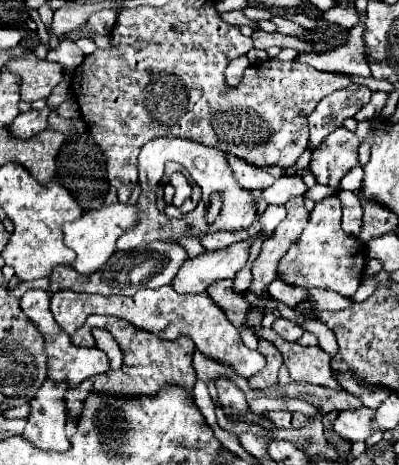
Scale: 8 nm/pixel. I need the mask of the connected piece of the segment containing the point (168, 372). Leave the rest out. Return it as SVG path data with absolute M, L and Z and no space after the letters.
M90 315L85 324L71 336L72 343L74 345L95 345L95 339L91 334L93 329L104 329L104 331L112 333L112 337L118 341L118 345L124 353L124 363L122 363L122 369L118 369L118 371L108 371L104 375L90 377L90 379L82 381L80 385L66 389L68 411L74 419L80 415L84 393L88 393L90 389L98 391L98 393L152 395L168 383L184 385L186 389L194 387L194 381L196 381L196 371L192 367L194 341L190 341L190 337L178 337L174 341L166 341L166 339L160 339L156 333L138 329L136 325L130 325L126 319L120 319L120 317L114 317L114 315Z

